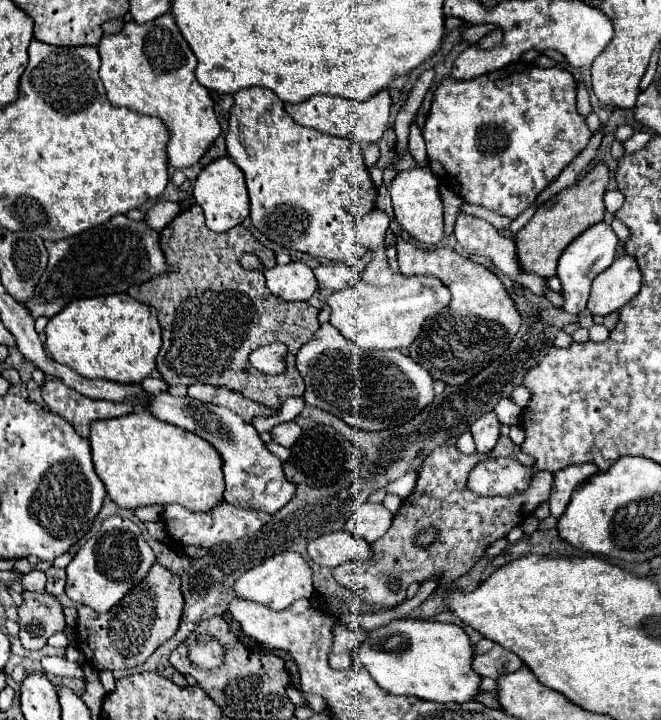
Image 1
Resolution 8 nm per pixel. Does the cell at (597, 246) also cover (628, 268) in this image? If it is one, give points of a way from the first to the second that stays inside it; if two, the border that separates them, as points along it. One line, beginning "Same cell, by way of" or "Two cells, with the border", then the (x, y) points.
Two cells, with the border (587, 309), (592, 283), (597, 276), (600, 276), (600, 273), (603, 273), (612, 265), (616, 260), (617, 254), (621, 251)

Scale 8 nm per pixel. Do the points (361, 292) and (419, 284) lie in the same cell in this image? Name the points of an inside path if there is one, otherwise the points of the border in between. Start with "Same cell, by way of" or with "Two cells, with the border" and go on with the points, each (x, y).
Same cell, by way of (390, 294)

